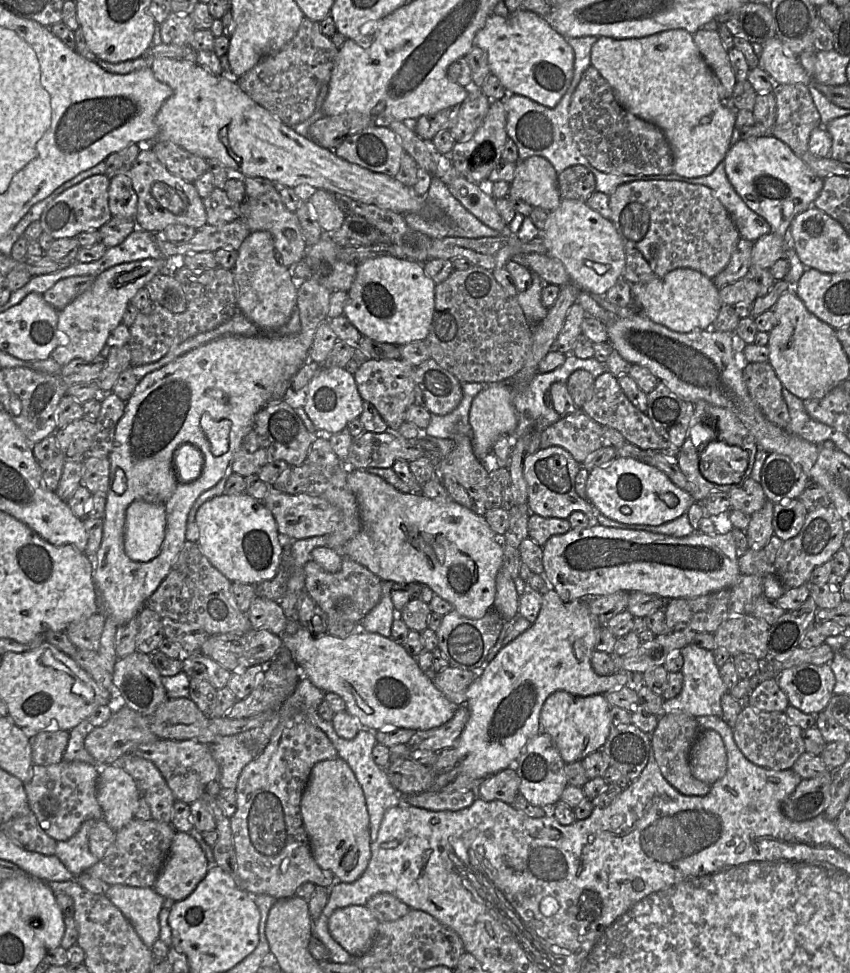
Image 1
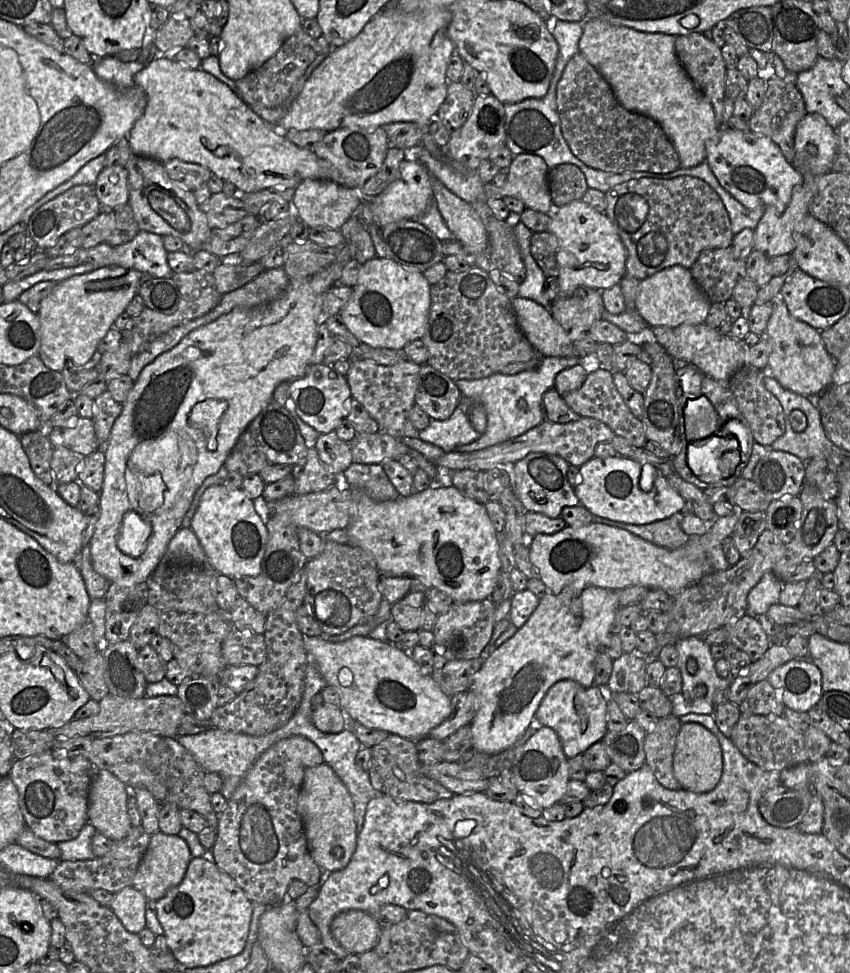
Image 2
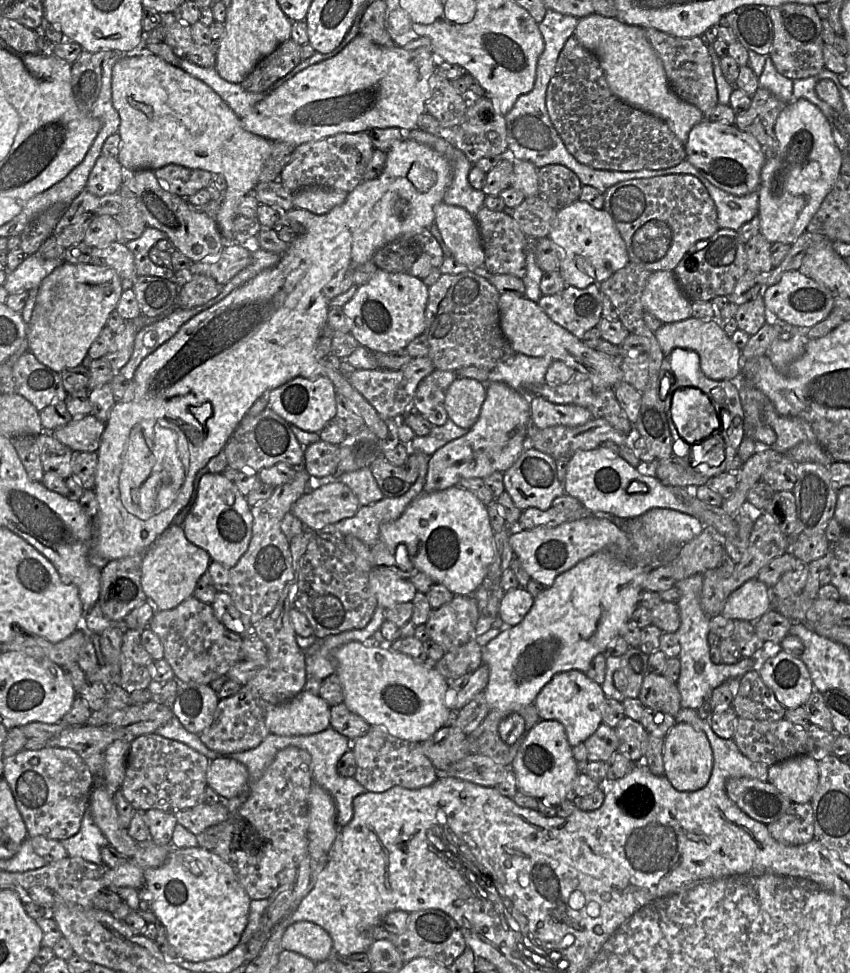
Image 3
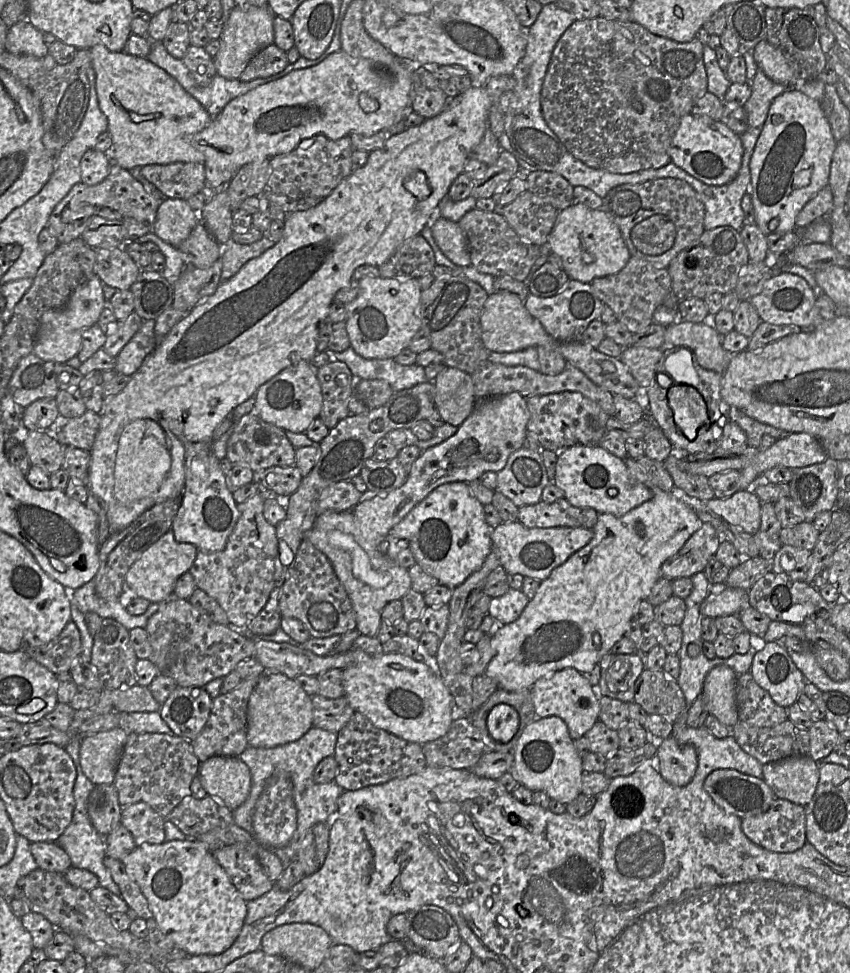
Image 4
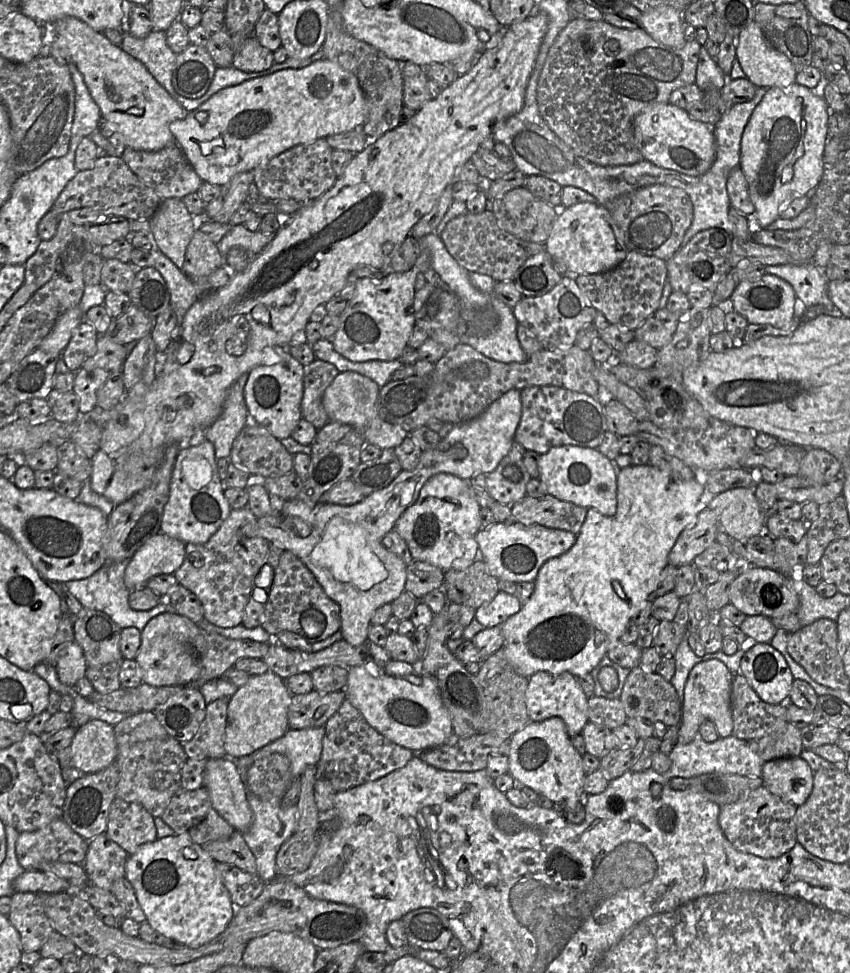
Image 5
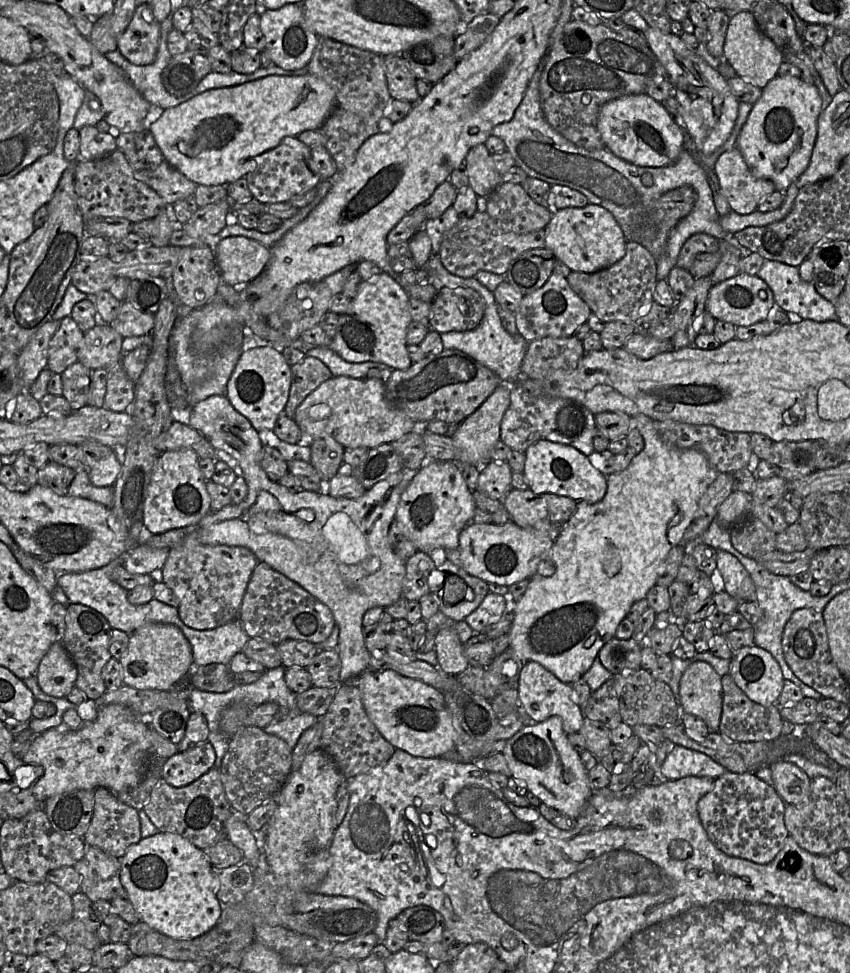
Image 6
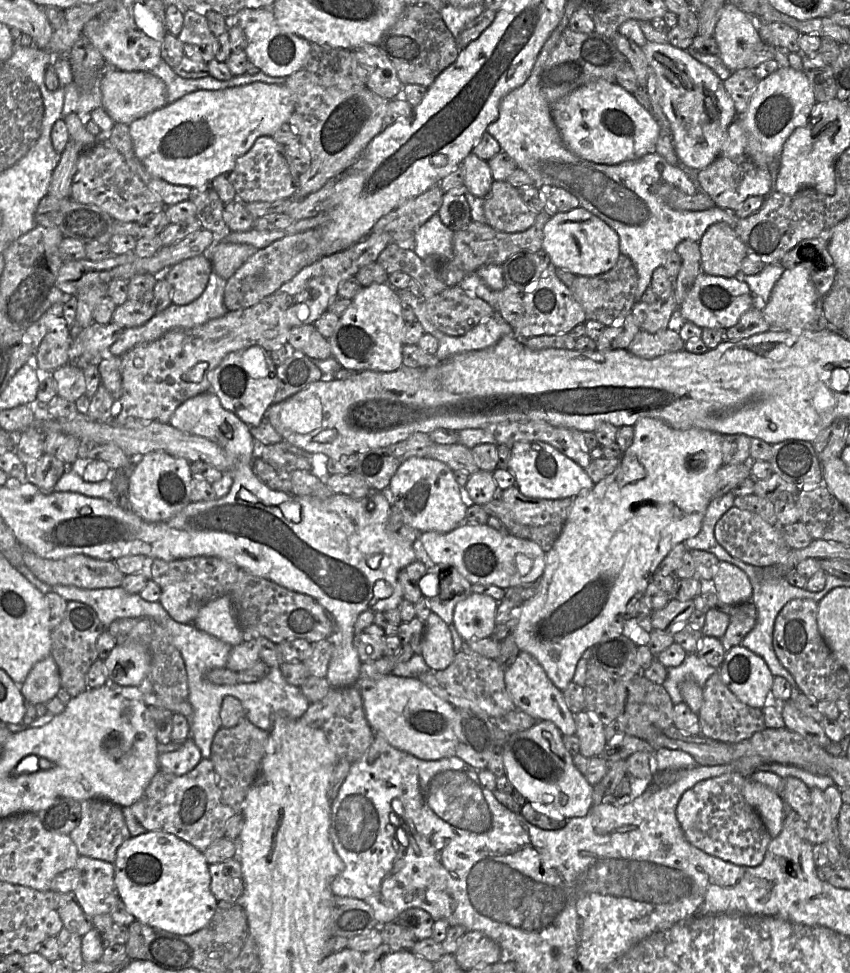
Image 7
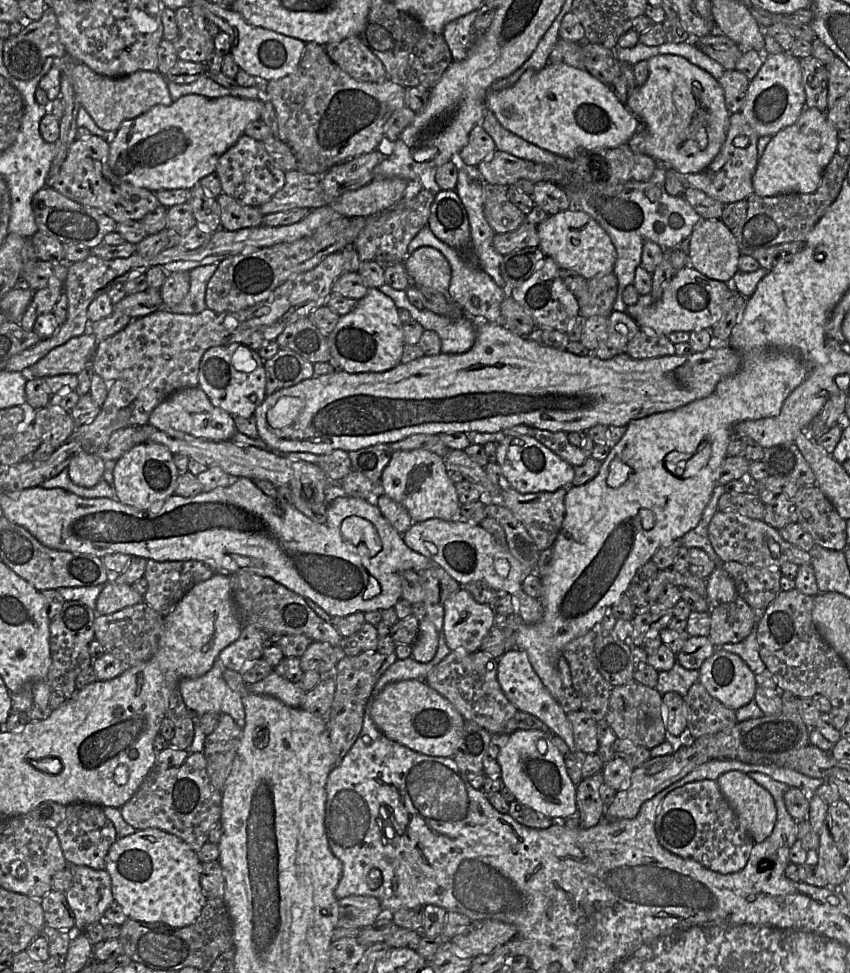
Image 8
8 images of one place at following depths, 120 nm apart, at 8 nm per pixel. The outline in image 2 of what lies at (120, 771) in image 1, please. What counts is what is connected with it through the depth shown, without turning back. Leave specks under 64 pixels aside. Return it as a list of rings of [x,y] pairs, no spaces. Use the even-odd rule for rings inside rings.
[[[98,770],[90,785],[88,796],[88,823],[93,825],[97,832],[104,834],[112,841],[118,841],[126,837],[132,827],[128,814],[127,802],[131,795],[128,786],[120,781],[113,773],[108,770]]]

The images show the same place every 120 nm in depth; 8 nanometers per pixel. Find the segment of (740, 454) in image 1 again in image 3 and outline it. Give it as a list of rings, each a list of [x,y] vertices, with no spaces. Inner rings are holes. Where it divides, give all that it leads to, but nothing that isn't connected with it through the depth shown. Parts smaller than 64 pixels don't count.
[[[720,434],[710,435],[706,440],[690,446],[689,453],[681,459],[673,459],[683,467],[692,467],[696,472],[706,472],[710,467],[717,467],[725,460],[724,439]]]

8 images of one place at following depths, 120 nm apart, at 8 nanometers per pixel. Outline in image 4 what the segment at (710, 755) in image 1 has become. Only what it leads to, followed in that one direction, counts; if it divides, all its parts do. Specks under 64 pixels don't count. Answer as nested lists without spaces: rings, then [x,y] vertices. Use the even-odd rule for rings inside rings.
[[[670,736],[658,740],[655,763],[667,782],[684,787],[692,781],[696,773],[698,754],[693,745],[682,744]]]

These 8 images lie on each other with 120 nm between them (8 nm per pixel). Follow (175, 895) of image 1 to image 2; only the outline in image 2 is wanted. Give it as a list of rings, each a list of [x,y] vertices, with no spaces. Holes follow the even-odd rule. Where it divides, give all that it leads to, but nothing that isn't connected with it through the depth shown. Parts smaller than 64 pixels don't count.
[[[159,831],[152,835],[131,887],[143,893],[148,900],[157,901],[182,882],[192,858],[189,846],[183,838]]]

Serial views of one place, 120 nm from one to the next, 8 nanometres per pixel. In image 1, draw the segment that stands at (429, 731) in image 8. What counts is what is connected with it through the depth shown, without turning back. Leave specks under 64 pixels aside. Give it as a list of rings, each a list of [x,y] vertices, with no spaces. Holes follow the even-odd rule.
[[[305,627],[290,636],[282,637],[283,644],[290,650],[302,676],[307,677],[324,692],[334,692],[342,697],[346,710],[355,717],[362,728],[374,733],[385,726],[406,728],[415,731],[439,727],[448,722],[458,706],[450,702],[419,668],[414,657],[392,638],[367,631],[356,632],[345,638],[327,633],[315,633]]]

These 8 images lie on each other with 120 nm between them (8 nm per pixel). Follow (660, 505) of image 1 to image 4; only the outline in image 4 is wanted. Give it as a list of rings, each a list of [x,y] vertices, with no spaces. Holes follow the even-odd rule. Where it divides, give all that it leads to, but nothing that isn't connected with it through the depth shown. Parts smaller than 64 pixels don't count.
[[[573,445],[556,454],[558,457],[553,484],[562,490],[564,499],[574,507],[590,508],[598,514],[621,517],[653,497],[649,487],[629,475],[623,459],[599,445]],[[611,489],[617,491],[613,497],[607,494]]]

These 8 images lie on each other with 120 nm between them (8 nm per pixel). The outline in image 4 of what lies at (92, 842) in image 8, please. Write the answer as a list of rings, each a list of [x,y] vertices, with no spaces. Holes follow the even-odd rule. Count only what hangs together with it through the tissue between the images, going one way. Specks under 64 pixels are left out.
[[[137,802],[123,806],[120,825],[129,830],[137,846],[162,844],[166,842],[164,821],[148,804]]]

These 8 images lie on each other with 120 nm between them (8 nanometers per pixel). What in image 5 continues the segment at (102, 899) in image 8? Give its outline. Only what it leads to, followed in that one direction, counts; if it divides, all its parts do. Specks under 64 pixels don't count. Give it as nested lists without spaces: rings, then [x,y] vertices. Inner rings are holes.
[[[105,833],[88,842],[88,849],[81,864],[88,883],[110,891],[113,883],[125,876],[125,864],[129,854]]]

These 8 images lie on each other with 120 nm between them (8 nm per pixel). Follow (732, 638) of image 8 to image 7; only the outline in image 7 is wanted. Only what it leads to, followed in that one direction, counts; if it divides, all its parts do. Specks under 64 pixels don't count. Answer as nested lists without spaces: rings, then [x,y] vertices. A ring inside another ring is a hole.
[[[752,601],[735,605],[731,609],[730,622],[721,643],[727,652],[741,644],[744,637],[754,628],[757,620],[757,610]]]

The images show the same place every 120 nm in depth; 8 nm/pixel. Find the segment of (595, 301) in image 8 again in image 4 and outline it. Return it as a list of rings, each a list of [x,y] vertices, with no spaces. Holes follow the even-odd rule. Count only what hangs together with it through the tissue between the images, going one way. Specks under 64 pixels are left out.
[[[633,256],[621,271],[595,278],[590,285],[596,296],[613,310],[617,321],[632,334],[642,332],[652,323],[655,310],[662,305],[665,297],[671,292],[671,278],[667,269],[657,268]]]

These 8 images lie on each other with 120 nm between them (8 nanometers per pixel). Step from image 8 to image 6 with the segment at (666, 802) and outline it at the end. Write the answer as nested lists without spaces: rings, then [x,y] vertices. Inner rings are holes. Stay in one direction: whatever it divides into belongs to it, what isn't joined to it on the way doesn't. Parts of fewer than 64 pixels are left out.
[[[727,771],[698,802],[701,823],[710,840],[725,854],[757,864],[771,862],[789,836],[784,822],[786,803],[775,788],[754,773]]]

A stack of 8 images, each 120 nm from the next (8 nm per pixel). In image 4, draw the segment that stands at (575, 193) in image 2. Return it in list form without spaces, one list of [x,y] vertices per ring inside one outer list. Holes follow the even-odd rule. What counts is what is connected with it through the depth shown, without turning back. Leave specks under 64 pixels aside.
[[[534,171],[526,177],[528,190],[535,193],[557,210],[572,205],[574,187],[561,175],[549,171]]]

